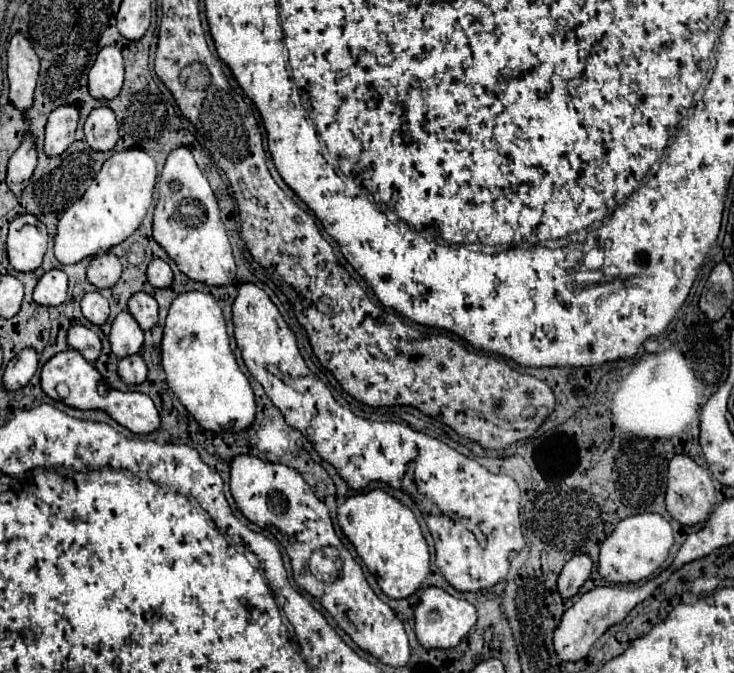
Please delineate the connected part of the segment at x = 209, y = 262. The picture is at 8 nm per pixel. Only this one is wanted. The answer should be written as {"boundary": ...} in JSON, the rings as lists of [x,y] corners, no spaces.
{"boundary":[[[173,149],[167,157],[167,163],[159,179],[159,203],[155,205],[155,213],[153,213],[153,239],[167,251],[167,255],[177,263],[179,271],[185,273],[189,279],[207,285],[219,285],[219,287],[235,281],[236,264],[227,231],[221,223],[219,205],[213,197],[209,181],[197,167],[189,149]]]}

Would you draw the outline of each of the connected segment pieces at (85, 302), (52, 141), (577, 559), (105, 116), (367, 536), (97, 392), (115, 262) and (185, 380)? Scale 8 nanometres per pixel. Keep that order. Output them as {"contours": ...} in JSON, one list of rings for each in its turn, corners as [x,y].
{"contours":[[[[99,291],[85,293],[85,297],[81,299],[81,311],[93,325],[103,325],[109,317],[109,303]]],[[[73,105],[57,107],[45,127],[45,155],[47,157],[59,157],[73,141],[75,141],[75,129],[79,121],[79,111]]],[[[585,553],[575,555],[573,559],[569,559],[565,563],[565,567],[561,569],[559,581],[557,581],[557,589],[559,589],[561,597],[569,599],[569,597],[577,595],[579,587],[589,579],[591,569],[593,569],[593,563],[591,563],[589,555],[585,555]]],[[[105,105],[91,111],[83,129],[85,129],[87,143],[95,151],[111,151],[119,139],[115,113]]],[[[373,489],[369,493],[349,497],[343,505],[339,505],[337,521],[339,521],[339,527],[345,533],[345,537],[353,543],[357,555],[363,559],[363,563],[371,571],[371,575],[379,577],[377,583],[379,583],[381,591],[387,597],[391,597],[391,599],[407,599],[427,579],[427,575],[429,575],[429,549],[427,549],[427,541],[425,541],[425,537],[421,533],[421,527],[419,527],[415,515],[413,515],[413,511],[407,509],[405,505],[401,505],[389,493],[385,493],[381,489]]],[[[67,349],[61,351],[57,355],[53,355],[43,367],[41,367],[41,389],[55,401],[59,401],[57,395],[57,385],[65,383],[69,387],[69,395],[63,399],[65,405],[75,407],[75,409],[103,409],[107,411],[119,425],[123,425],[125,429],[129,429],[131,433],[143,435],[143,433],[153,433],[159,429],[159,413],[155,403],[151,401],[149,395],[145,393],[137,393],[137,391],[115,391],[115,389],[107,389],[103,377],[99,377],[99,371],[93,367],[93,363],[85,361],[83,355],[75,349]]],[[[103,253],[95,255],[87,267],[87,279],[97,287],[97,289],[107,289],[113,287],[119,277],[121,277],[121,261],[113,253]]],[[[189,291],[175,297],[171,309],[167,313],[167,321],[163,327],[163,341],[161,341],[161,365],[167,375],[167,385],[185,405],[185,409],[197,419],[203,429],[221,433],[221,431],[243,431],[255,419],[255,397],[249,385],[249,379],[241,373],[235,355],[229,347],[229,337],[225,329],[225,319],[221,307],[215,299],[207,293]]]]}

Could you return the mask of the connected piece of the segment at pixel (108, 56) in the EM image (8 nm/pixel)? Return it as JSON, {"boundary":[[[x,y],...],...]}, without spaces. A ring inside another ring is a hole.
{"boundary":[[[103,47],[89,71],[89,93],[95,99],[115,99],[123,87],[123,57],[115,47]]]}

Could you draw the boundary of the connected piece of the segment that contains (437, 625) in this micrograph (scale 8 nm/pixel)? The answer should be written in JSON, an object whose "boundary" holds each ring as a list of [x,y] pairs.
{"boundary":[[[427,587],[421,593],[419,605],[415,607],[415,635],[425,649],[451,649],[457,647],[459,641],[469,633],[475,619],[475,607],[469,601],[457,599],[439,587]]]}

